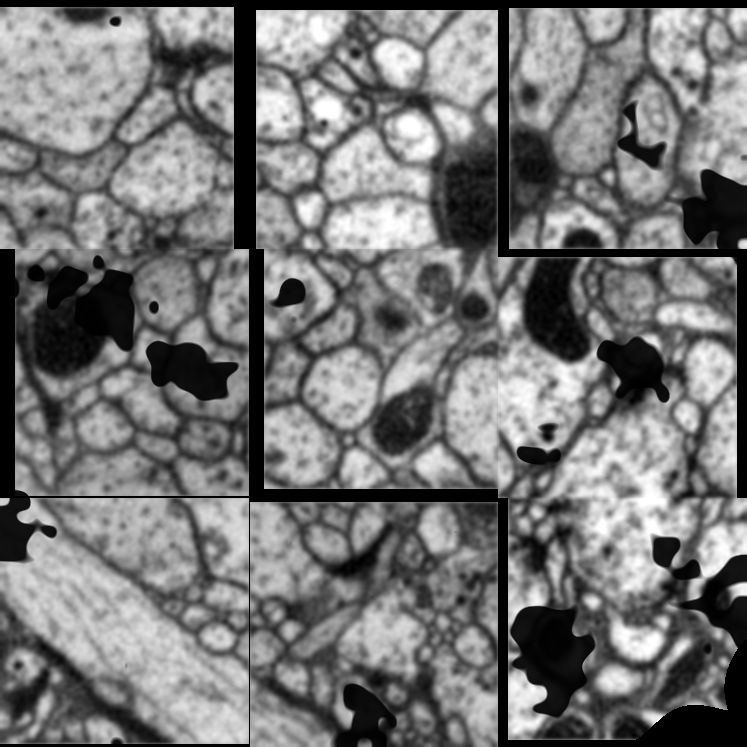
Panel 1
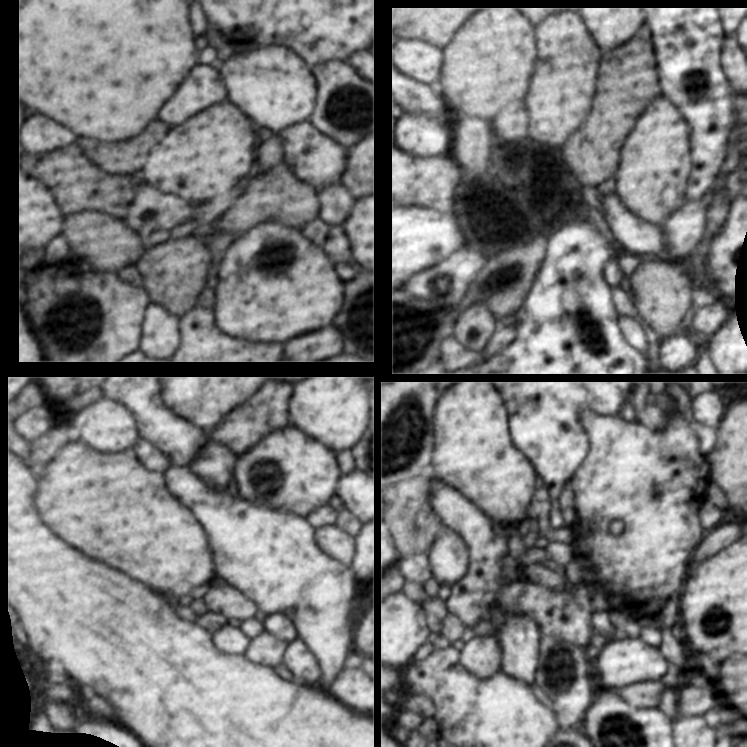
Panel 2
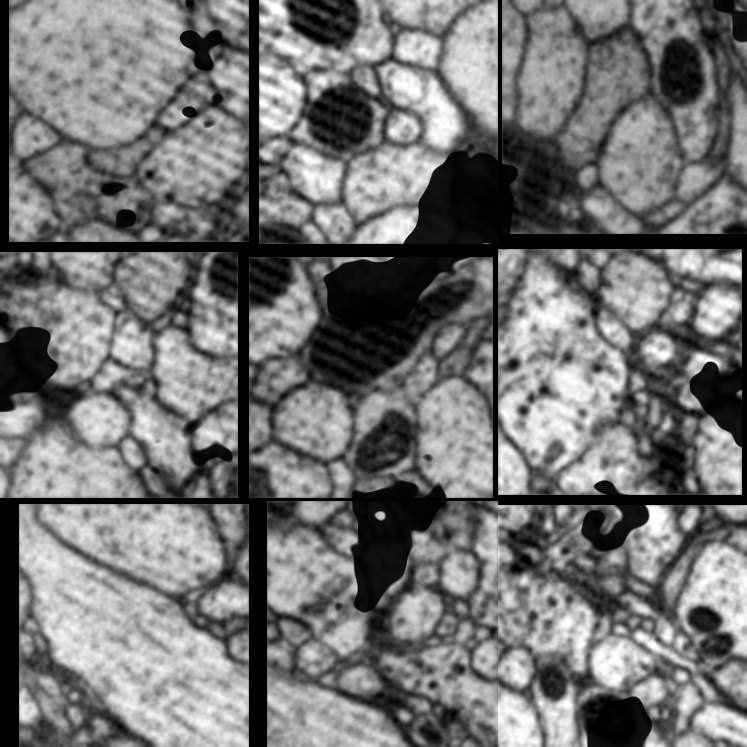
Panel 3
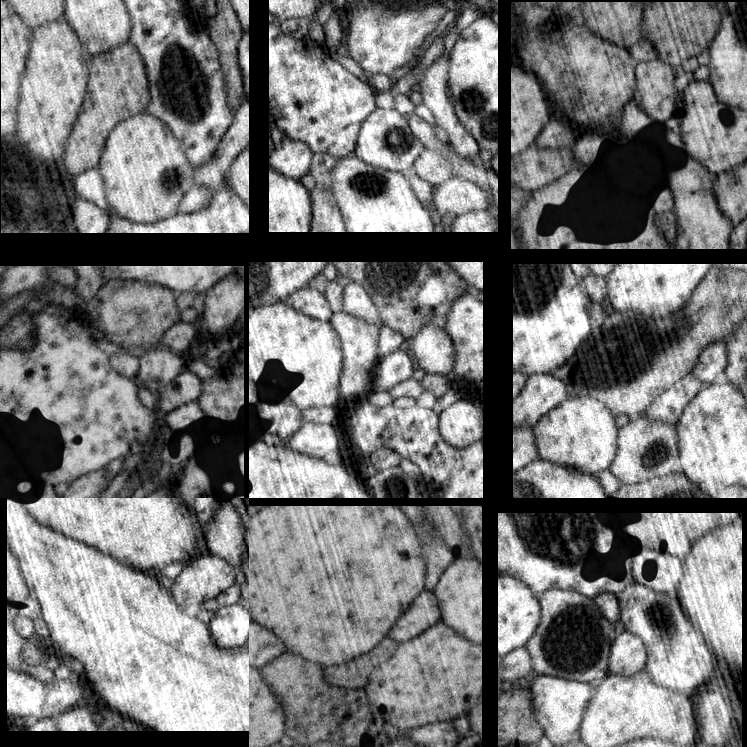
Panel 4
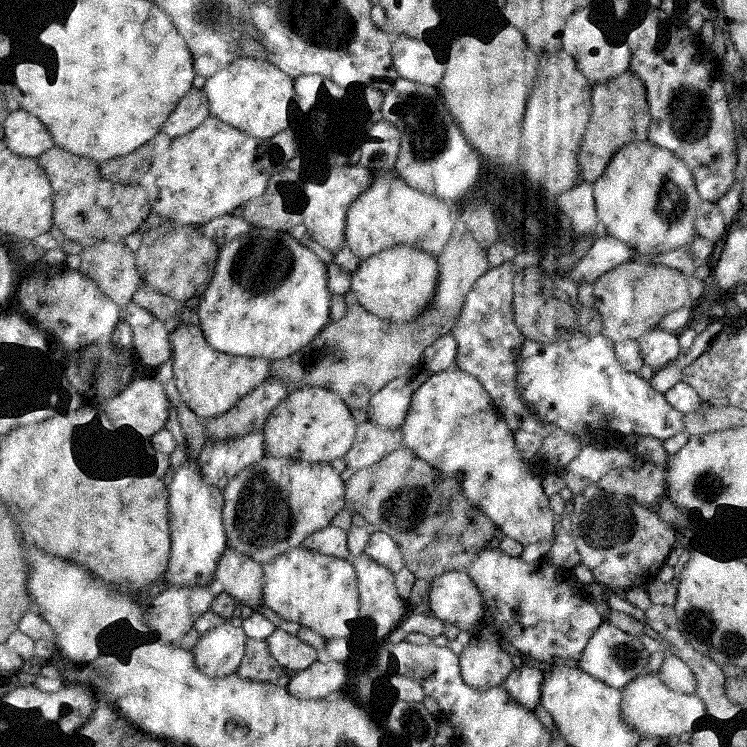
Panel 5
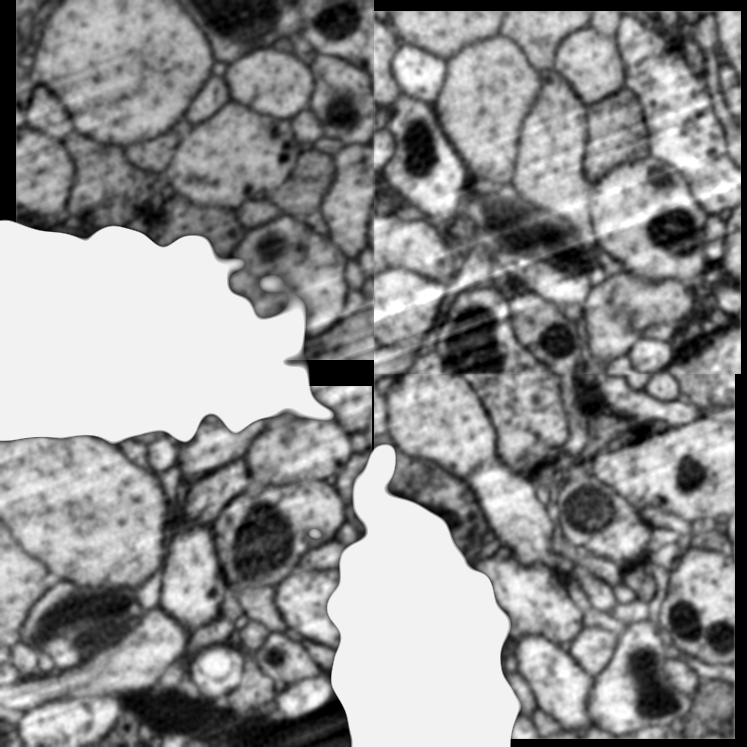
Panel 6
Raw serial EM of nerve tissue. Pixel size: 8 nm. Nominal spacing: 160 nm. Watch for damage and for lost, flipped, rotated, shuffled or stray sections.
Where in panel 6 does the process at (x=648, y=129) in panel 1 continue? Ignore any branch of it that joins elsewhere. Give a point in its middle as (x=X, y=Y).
(x=645, y=216)

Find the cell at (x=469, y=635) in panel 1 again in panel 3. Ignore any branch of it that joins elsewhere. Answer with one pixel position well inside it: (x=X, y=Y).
(x=494, y=659)

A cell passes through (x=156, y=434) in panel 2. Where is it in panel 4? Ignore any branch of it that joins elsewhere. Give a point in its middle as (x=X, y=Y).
(x=705, y=234)

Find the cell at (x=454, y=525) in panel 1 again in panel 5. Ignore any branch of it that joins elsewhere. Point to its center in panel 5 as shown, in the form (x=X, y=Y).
(x=455, y=597)

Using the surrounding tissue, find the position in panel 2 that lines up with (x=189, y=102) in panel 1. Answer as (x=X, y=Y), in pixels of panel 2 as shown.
(x=223, y=84)

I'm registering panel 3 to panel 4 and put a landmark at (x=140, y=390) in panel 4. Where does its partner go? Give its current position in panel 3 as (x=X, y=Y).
(x=638, y=370)

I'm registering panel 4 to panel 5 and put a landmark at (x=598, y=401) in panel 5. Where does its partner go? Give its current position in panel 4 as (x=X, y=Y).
(x=95, y=417)

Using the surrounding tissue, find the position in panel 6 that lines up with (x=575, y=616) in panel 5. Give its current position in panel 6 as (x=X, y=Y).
(x=563, y=607)

